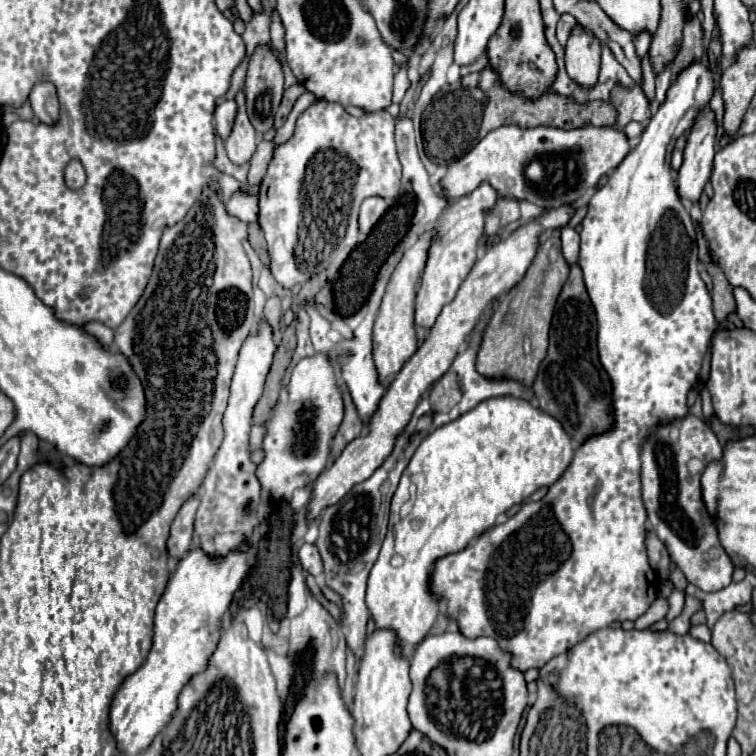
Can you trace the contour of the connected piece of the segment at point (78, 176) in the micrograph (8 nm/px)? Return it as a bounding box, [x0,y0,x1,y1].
[64,161,86,189]

